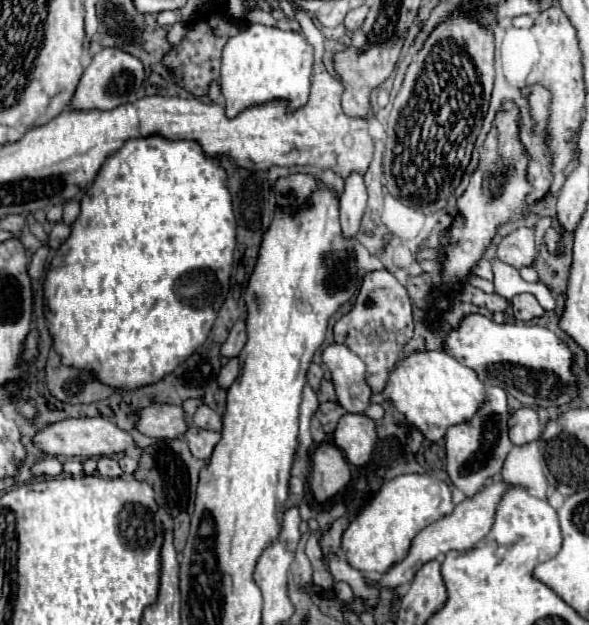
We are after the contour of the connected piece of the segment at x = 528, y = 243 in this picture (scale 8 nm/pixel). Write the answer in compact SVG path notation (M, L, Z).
M520 227L514 233L506 235L498 245L498 257L516 269L532 265L534 253L536 253L534 227Z

